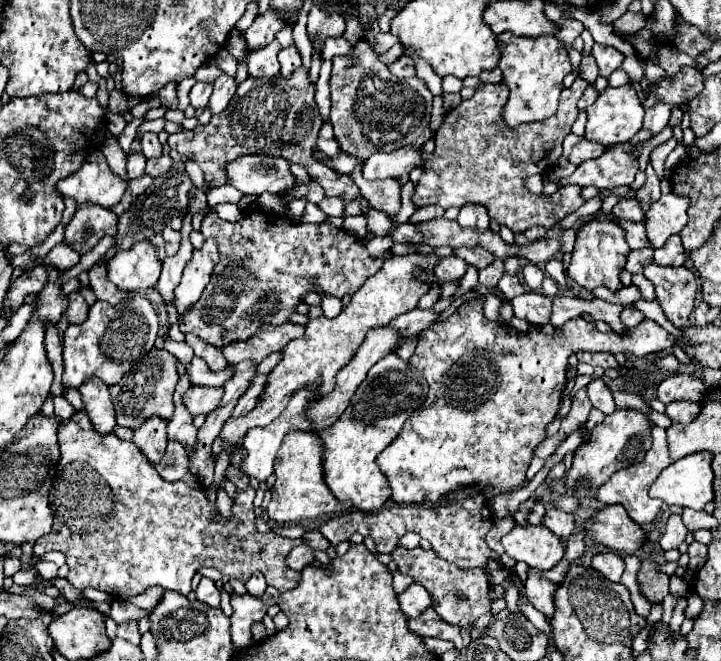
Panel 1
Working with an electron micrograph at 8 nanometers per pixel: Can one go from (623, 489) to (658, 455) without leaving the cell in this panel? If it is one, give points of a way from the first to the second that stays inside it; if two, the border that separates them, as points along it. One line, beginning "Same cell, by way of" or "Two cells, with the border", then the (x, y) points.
Same cell, by way of (645, 478)

